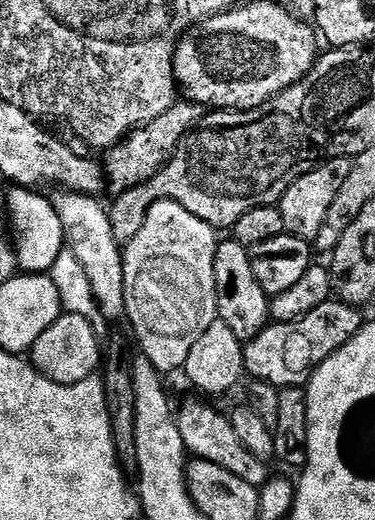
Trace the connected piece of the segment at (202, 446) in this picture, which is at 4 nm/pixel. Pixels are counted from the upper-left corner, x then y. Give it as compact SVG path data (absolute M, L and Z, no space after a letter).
M204 401L208 403L186 403L183 407L179 406L176 411L176 418L178 421L178 428L180 429L180 437L184 437L184 445L186 446L187 452L195 459L203 459L204 461L212 461L212 465L220 465L220 469L228 469L228 473L236 473L236 477L240 477L240 481L248 481L248 485L252 485L253 487L257 487L259 489L267 483L270 478L272 478L272 471L269 471L267 460L261 459L260 457L255 457L253 453L248 453L248 449L244 449L244 445L240 445L240 437L236 437L236 429L232 429L232 421L230 420L229 414L224 410L217 411L216 408L213 407L213 402Z

